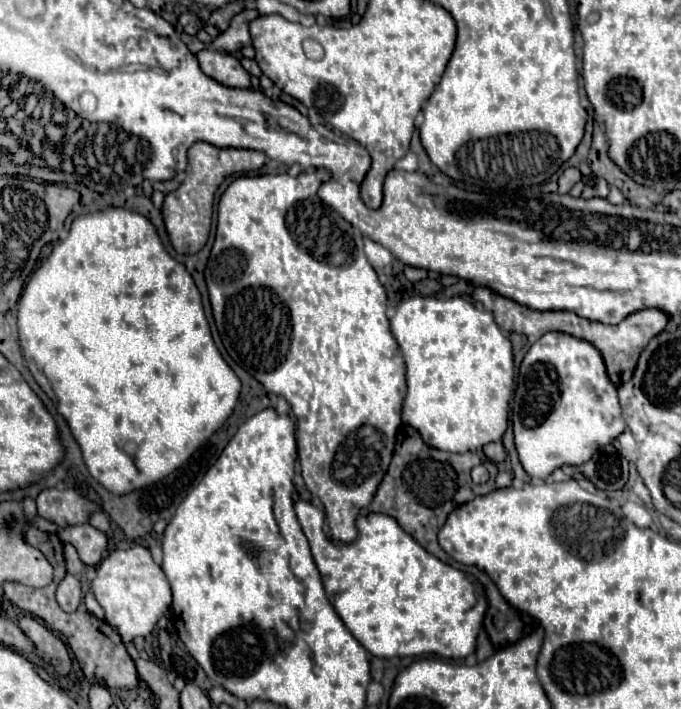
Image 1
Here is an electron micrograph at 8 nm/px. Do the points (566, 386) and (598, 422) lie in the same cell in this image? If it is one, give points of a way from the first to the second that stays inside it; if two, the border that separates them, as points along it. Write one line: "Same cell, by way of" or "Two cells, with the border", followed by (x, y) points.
Same cell, by way of (594, 423)

